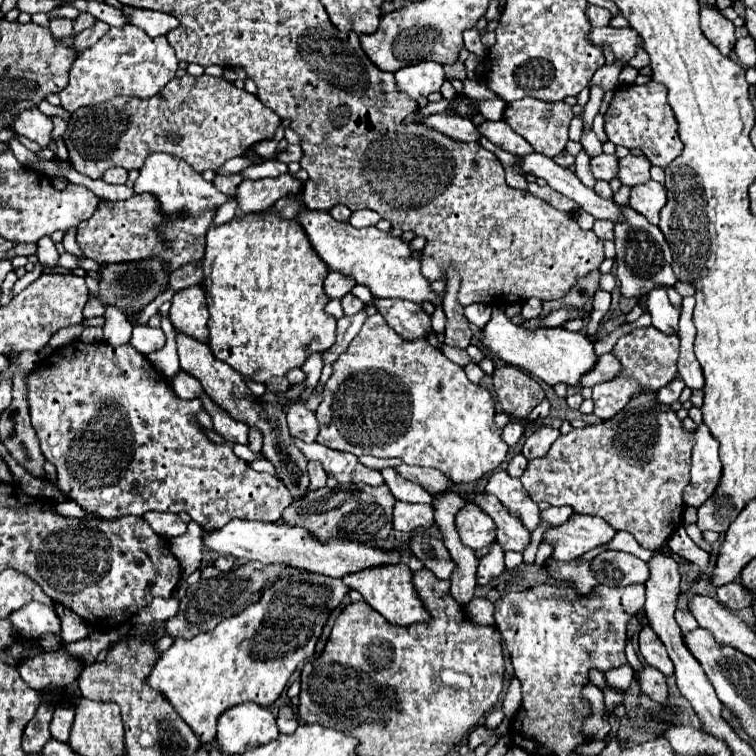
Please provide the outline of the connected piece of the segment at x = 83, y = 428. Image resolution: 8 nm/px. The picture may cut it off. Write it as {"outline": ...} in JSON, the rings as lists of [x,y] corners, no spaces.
{"outline":[[[74,341],[68,347],[64,347],[60,351],[58,361],[56,359],[46,359],[38,369],[34,369],[28,379],[26,379],[26,399],[30,405],[30,417],[32,417],[32,427],[40,439],[40,449],[44,453],[44,457],[56,467],[58,471],[58,489],[70,497],[70,501],[78,503],[86,513],[98,515],[100,519],[106,521],[114,521],[126,515],[142,515],[146,511],[168,511],[168,513],[180,513],[186,511],[198,525],[202,525],[204,529],[220,529],[222,525],[226,525],[230,519],[238,517],[238,519],[252,519],[252,521],[278,521],[282,511],[294,501],[290,491],[286,489],[286,485],[282,485],[280,479],[276,479],[270,473],[258,473],[254,471],[244,459],[236,457],[232,447],[228,445],[216,445],[206,431],[202,429],[202,425],[198,423],[198,413],[204,411],[204,405],[200,399],[180,399],[174,389],[168,385],[168,379],[164,375],[158,375],[158,371],[152,367],[152,363],[138,353],[132,345],[124,345],[124,347],[112,347],[104,341],[100,343],[82,343],[82,341]]]}

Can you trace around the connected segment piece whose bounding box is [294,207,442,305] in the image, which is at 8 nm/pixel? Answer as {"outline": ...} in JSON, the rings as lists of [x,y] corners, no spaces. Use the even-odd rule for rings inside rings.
{"outline":[[[302,207],[294,219],[302,225],[314,251],[330,271],[338,271],[356,283],[366,285],[374,297],[396,297],[414,303],[432,301],[434,305],[442,303],[440,297],[432,291],[430,281],[426,281],[426,277],[420,273],[420,255],[412,253],[410,245],[402,243],[400,237],[382,233],[376,227],[356,229],[350,223],[336,221],[328,211],[314,211],[308,207]]]}

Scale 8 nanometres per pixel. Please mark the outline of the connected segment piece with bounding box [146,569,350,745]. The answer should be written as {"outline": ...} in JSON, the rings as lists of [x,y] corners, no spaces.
{"outline":[[[294,569],[294,573],[288,577],[282,577],[264,589],[260,601],[248,605],[240,615],[222,621],[214,631],[202,633],[194,639],[176,639],[172,647],[158,657],[156,665],[146,677],[146,685],[162,693],[172,703],[176,713],[186,721],[186,725],[196,733],[196,737],[208,745],[216,737],[216,719],[220,713],[246,701],[268,707],[280,697],[298,663],[312,657],[328,613],[340,605],[348,591],[350,589],[342,583],[342,579]]]}

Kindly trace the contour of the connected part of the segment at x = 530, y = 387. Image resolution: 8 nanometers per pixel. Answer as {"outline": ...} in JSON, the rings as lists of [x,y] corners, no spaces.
{"outline":[[[504,365],[494,369],[492,381],[502,411],[514,421],[526,419],[544,399],[544,389],[540,383],[518,367]]]}

